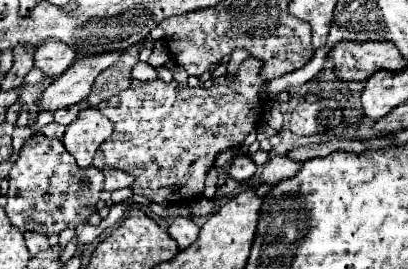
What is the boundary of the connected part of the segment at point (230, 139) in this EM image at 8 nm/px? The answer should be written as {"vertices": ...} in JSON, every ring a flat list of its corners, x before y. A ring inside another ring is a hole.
{"vertices":[[246,58,234,76,216,78,210,90,202,86,190,88,174,80,132,80,126,90,98,104,98,110,112,120,114,132,96,152,92,164,96,168,110,164,132,174,136,180,130,190,144,194,150,202,164,208,190,204,202,196,214,158,222,150,240,146,262,122,266,109,260,94,266,80,260,74,262,62,258,58]]}

